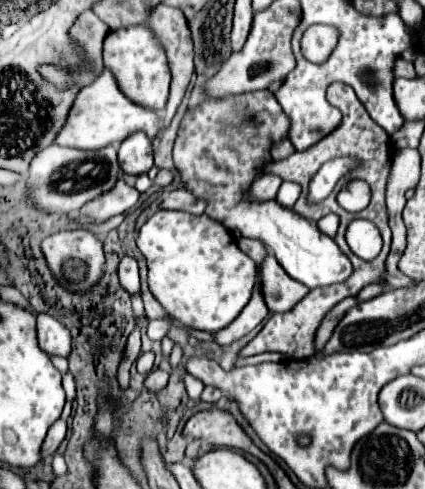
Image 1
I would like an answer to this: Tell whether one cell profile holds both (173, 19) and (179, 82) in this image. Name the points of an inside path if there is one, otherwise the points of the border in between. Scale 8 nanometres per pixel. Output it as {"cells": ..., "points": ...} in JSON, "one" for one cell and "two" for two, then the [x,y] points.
{"cells":"one","points":[[180,51]]}

